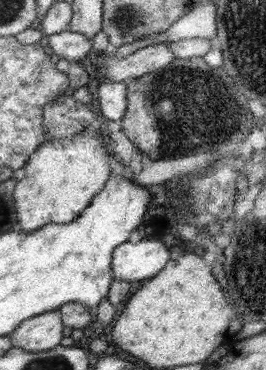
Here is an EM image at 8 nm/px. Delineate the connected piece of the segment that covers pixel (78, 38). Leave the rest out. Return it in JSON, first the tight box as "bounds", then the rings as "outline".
{"bounds":[48,29,92,62],"outline":[[[68,29],[63,32],[48,36],[48,50],[53,54],[59,55],[66,61],[79,62],[86,57],[92,42],[86,35],[70,32]]]}

